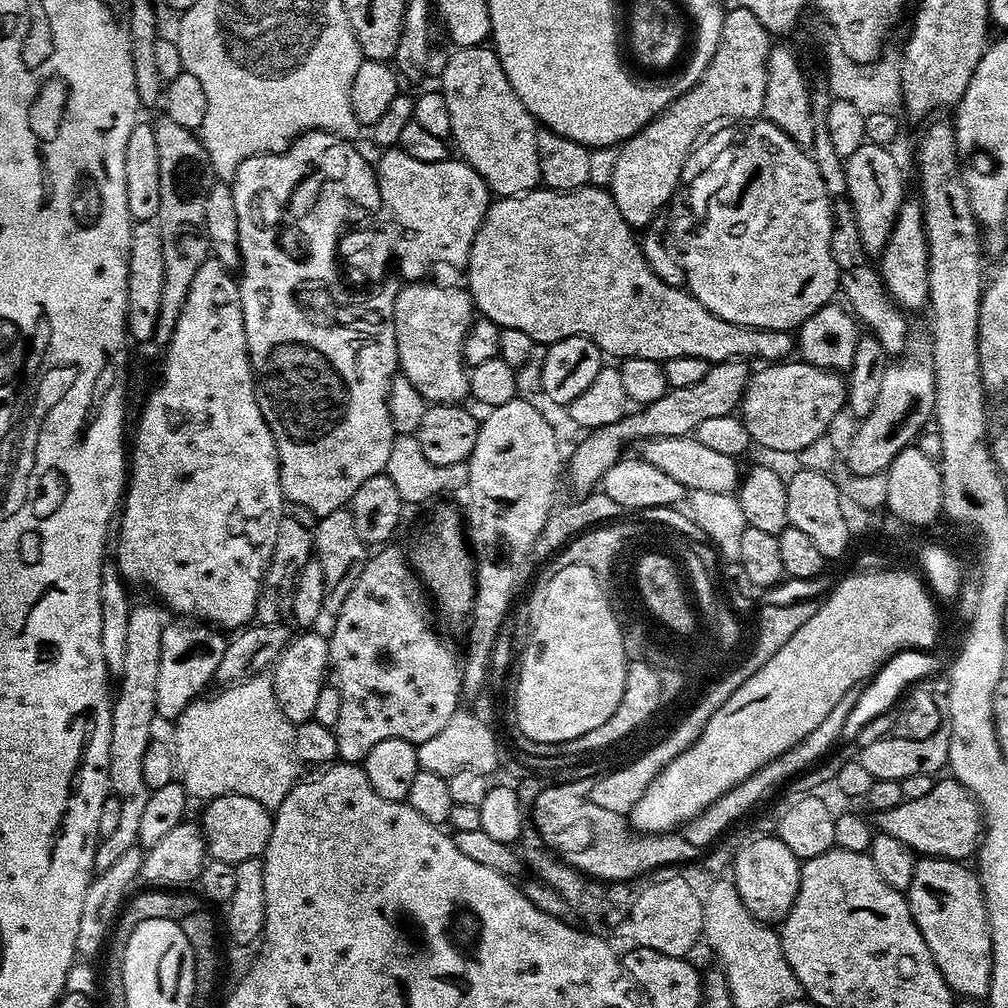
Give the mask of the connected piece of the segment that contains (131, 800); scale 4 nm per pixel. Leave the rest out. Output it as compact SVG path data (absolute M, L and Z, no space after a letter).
M132 604L130 622L126 622L126 662L124 671L119 673L120 689L115 689L112 700L112 721L110 722L110 766L108 767L108 786L111 795L116 796L121 807L119 823L114 834L101 839L94 854L95 873L104 872L107 867L114 866L114 862L121 858L126 850L138 844L138 826L142 823L142 813L146 810L146 802L150 789L142 779L142 757L146 754L146 746L154 739L152 723L157 723L156 703L154 702L154 686L158 686L158 662L162 658L162 630L166 623L166 616L159 607L151 608L148 604Z

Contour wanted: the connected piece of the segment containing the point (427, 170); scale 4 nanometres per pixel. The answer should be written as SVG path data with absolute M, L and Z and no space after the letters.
M398 146L379 153L380 161L375 161L374 171L380 187L379 203L384 204L392 220L401 228L400 233L392 236L394 260L400 263L400 272L408 282L420 282L425 279L428 268L435 264L445 264L448 268L463 269L468 262L468 255L476 237L480 223L488 212L490 193L486 182L463 159L449 158L442 162L418 162L418 158L410 158Z

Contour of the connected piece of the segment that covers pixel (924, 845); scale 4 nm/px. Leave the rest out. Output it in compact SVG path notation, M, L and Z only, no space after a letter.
M954 778L937 779L930 794L923 798L904 800L894 810L879 813L874 820L879 831L898 838L913 853L937 860L967 861L977 851L982 835L982 813L976 797Z

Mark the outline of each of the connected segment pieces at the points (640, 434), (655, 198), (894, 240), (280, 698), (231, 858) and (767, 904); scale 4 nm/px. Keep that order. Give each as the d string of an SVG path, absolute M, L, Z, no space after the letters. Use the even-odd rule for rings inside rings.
M725 360L723 364L713 364L709 367L706 378L702 378L702 382L698 382L695 386L682 386L668 391L662 398L658 398L658 402L650 402L643 405L639 410L629 411L627 416L623 416L618 422L614 422L610 426L602 426L601 428L589 431L588 436L576 449L572 452L572 457L566 460L566 476L572 479L572 484L576 488L584 488L580 490L592 490L603 481L606 470L610 470L610 466L614 466L625 455L624 447L627 444L635 445L641 440L652 440L656 436L691 436L695 433L698 426L702 426L702 422L707 422L709 418L719 418L721 414L727 416L733 415L739 409L740 400L744 397L744 388L748 384L750 368L743 360Z
M739 6L729 7L724 14L718 50L714 58L710 58L706 74L702 74L702 78L694 86L690 86L686 94L670 102L670 106L666 106L662 114L658 114L645 128L638 130L638 134L634 134L619 145L610 191L614 198L614 206L618 206L618 214L622 214L624 221L633 230L647 228L661 215L660 207L663 204L665 207L680 187L680 175L686 158L709 129L721 122L751 122L763 113L766 102L768 55L771 54L773 47L770 33L762 26L762 22L758 22L758 18L754 18L754 14L750 14L750 10Z
M916 198L905 199L900 205L896 221L884 251L878 257L880 276L888 293L901 309L923 309L928 302L928 239L924 229L924 209Z
M304 630L299 633L301 636L293 635L281 650L270 672L278 710L282 710L282 714L293 726L312 719L318 696L326 692L324 675L330 672L328 636L316 631Z
M230 794L229 796L215 796L213 800L207 801L203 808L204 817L199 817L198 823L204 830L204 846L211 859L238 865L246 858L263 857L266 846L270 842L273 813L264 808L262 802L254 802L254 798L246 798L242 794Z
M760 834L749 839L748 843L737 851L730 876L746 910L750 910L750 914L754 914L754 918L758 918L762 923L776 926L785 920L788 911L794 906L794 898L800 885L800 865L801 861L797 860L794 854L790 854L786 842L782 842L779 836Z

